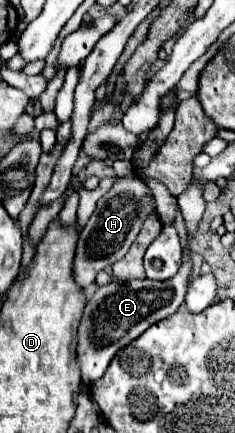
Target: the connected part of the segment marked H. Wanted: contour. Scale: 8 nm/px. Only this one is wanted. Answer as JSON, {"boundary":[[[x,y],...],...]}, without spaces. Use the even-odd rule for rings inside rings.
{"boundary":[[[137,176],[119,178],[111,186],[111,190],[97,202],[97,210],[91,214],[77,242],[77,254],[75,254],[77,284],[81,288],[93,284],[99,270],[105,270],[109,264],[115,264],[117,260],[121,260],[129,252],[131,244],[135,242],[145,218],[151,216],[155,210],[157,210],[155,198],[151,196],[151,190],[141,178]],[[105,252],[113,252],[113,258],[107,258]]]}

